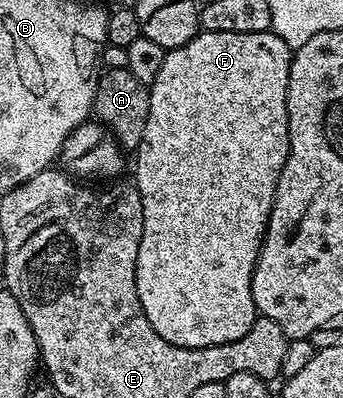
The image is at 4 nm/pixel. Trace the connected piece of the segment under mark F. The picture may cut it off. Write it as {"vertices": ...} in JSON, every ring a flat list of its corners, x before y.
{"vertices":[[200,31,198,36,193,37,189,42,185,42,185,46,177,46,176,48,165,51,165,62,161,62,161,70,157,73,157,78,149,86,149,122,145,122,145,134,141,138,137,151,134,153,134,156,136,156,133,183,141,194,141,206,143,207,143,233,139,239,139,249,137,250,135,281,137,282,137,298,141,302,141,310,145,314,145,318,149,318,153,330,157,330,157,334,161,334,161,338,165,338,165,342,169,342,173,346,181,346,182,348,208,348,209,346,221,346,225,342,237,342,237,338,245,338,245,334,249,334,253,322,257,319,255,303,253,302,253,290,251,289,251,279,253,278,253,270,259,257,259,251,263,245,263,235,267,233,269,214,271,213,273,198,277,190,277,178,281,178,281,170,285,166,285,158,289,158,287,87,289,86,289,66,291,65,292,55,293,49,273,31,258,32,257,34,217,34,216,32]]}

